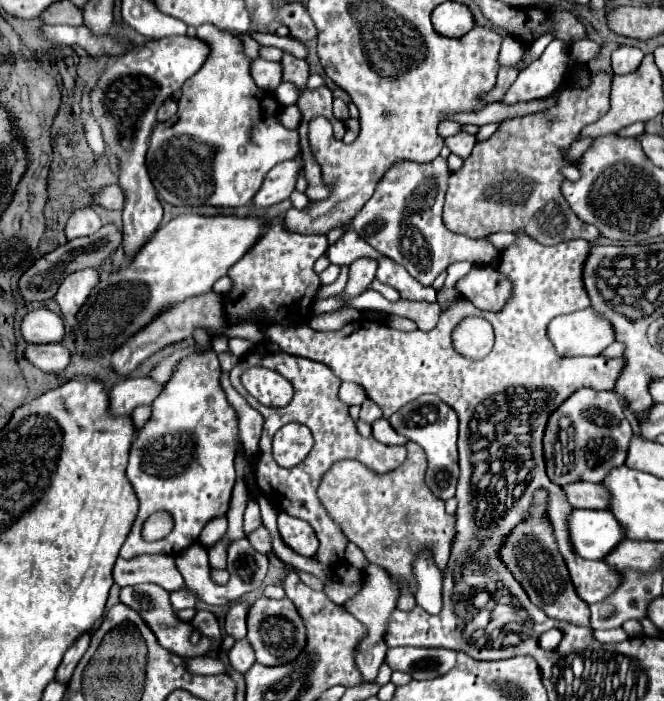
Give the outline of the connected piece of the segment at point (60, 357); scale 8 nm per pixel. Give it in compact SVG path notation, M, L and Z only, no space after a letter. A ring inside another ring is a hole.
M54 343L54 345L28 345L26 357L36 367L40 367L42 371L52 371L52 373L64 371L70 363L70 351L60 343Z

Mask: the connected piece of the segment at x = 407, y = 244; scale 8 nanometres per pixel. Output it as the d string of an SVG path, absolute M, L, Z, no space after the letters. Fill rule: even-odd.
M436 157L430 163L396 161L378 181L374 195L354 217L354 229L364 231L364 239L378 253L404 265L406 271L424 285L432 285L432 281L456 261L484 265L496 255L496 247L490 241L452 233L442 223L440 215L450 173L444 157Z

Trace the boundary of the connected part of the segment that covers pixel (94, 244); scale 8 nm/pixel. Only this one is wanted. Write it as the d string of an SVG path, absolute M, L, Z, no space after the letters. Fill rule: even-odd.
M106 223L102 225L94 235L88 237L80 237L80 239L70 239L68 243L64 243L62 247L56 247L56 251L40 257L20 279L20 293L24 299L28 301L48 301L56 295L58 287L62 285L62 281L74 273L74 271L82 271L86 267L102 267L102 263L120 247L122 243L122 231L114 225L114 223Z

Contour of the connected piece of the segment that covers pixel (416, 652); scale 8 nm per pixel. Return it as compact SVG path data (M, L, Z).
M394 647L386 661L392 669L412 675L412 679L436 679L456 667L456 651L442 647Z

